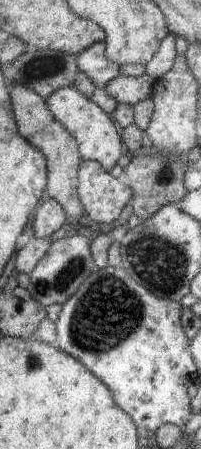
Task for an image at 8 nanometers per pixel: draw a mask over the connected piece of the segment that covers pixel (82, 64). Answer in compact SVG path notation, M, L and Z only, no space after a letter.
M104 43L92 45L79 55L79 67L98 88L105 87L112 79L119 77L119 67L104 56Z

